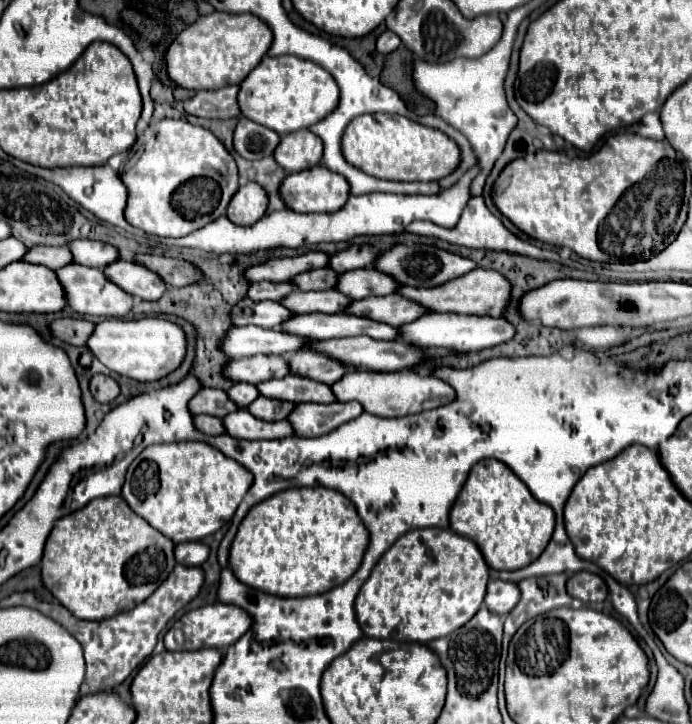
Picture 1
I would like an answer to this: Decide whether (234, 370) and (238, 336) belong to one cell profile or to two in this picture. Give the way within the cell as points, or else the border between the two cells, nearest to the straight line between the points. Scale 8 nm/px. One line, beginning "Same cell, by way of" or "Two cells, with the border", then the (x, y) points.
Two cells, with the border (226, 360), (253, 357), (254, 355), (279, 355), (288, 357)

